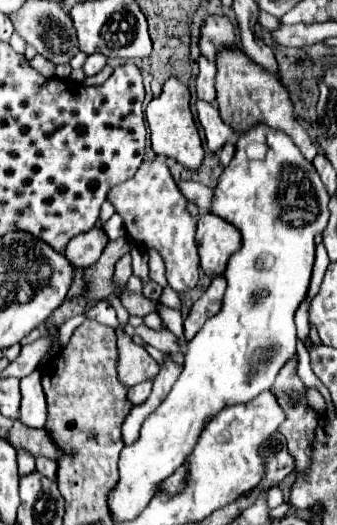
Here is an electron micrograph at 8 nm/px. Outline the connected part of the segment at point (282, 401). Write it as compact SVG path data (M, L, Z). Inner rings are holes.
M293 356L285 366L283 366L283 370L279 372L279 376L277 376L277 380L275 380L275 384L273 384L273 392L275 392L275 396L277 396L277 400L279 400L279 406L285 410L285 414L287 414L287 420L281 424L281 428L279 428L279 432L285 436L285 440L287 440L287 450L289 450L289 454L293 456L293 460L295 460L295 470L297 470L297 474L301 474L301 470L305 470L305 466L309 466L309 450L313 450L313 434L315 434L315 430L317 430L317 414L311 410L311 406L307 404L307 400L305 400L305 384L297 378L297 374L295 374L295 366L297 366L297 362L295 362L295 358L297 356Z

